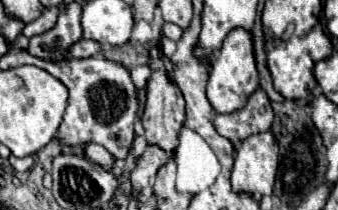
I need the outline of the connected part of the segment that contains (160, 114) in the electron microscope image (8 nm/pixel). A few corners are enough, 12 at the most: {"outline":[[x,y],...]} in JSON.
{"outline":[[151,50],[143,128],[147,144],[175,152],[185,122],[181,90]]}

